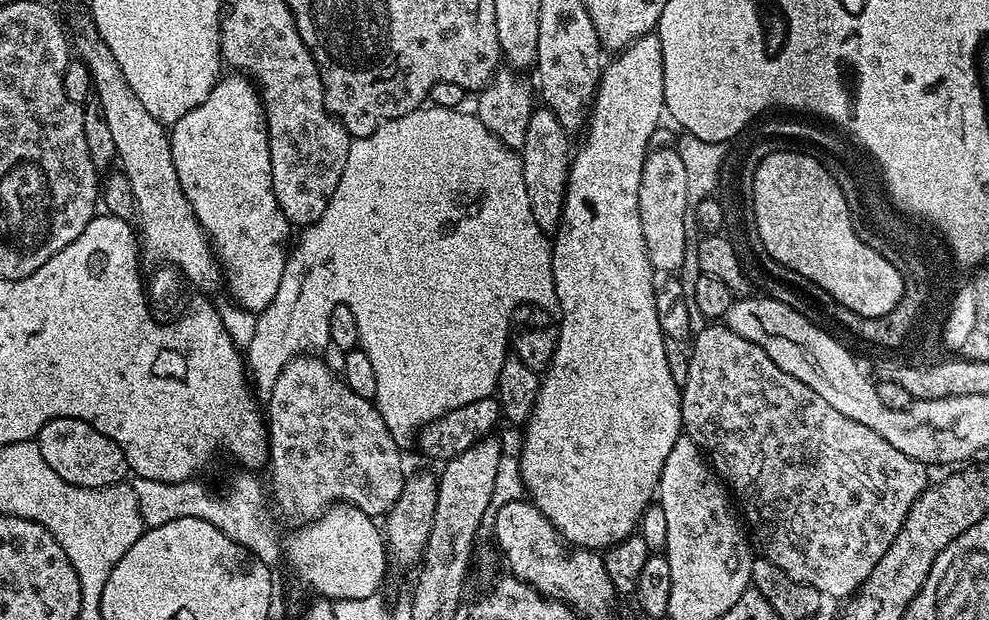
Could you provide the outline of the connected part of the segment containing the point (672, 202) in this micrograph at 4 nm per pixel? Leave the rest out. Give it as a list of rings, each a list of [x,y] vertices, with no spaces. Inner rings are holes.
[[[674,148],[653,149],[643,161],[639,180],[638,206],[640,234],[646,242],[648,263],[655,271],[676,274],[684,260],[686,240],[683,238],[682,218],[689,206],[686,170]]]

